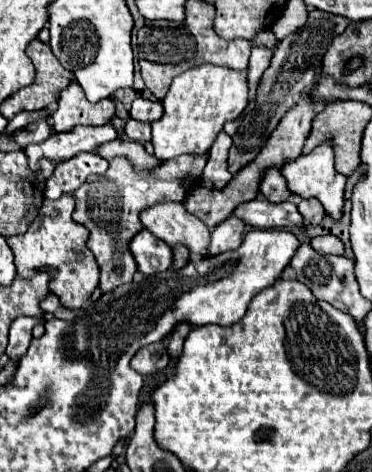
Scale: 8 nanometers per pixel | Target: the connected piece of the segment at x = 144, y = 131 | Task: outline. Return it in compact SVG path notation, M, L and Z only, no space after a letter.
M129 119L127 125L125 125L125 135L131 141L145 143L145 141L151 139L151 125L149 123L143 123L143 121L137 121L137 119Z

